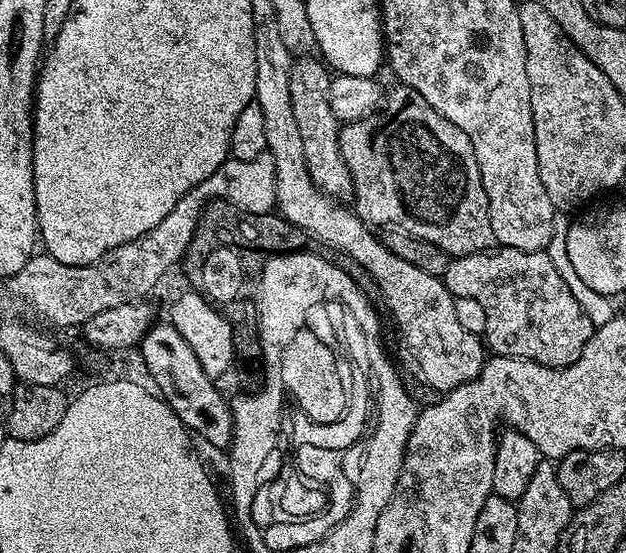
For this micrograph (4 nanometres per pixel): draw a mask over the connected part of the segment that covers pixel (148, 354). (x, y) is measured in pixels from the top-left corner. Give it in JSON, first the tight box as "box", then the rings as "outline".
{"box":[139,322,233,449],"outline":[[[168,322],[154,323],[139,345],[144,361],[156,385],[162,390],[161,399],[168,402],[171,410],[179,417],[186,428],[198,441],[206,440],[213,448],[228,449],[233,441],[233,417],[231,404],[216,388],[215,380],[204,373],[199,366],[199,358],[195,358],[195,350],[187,346],[187,338],[175,330]]]}

